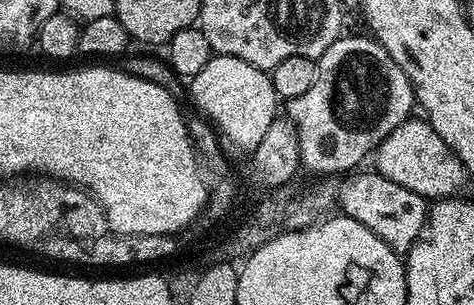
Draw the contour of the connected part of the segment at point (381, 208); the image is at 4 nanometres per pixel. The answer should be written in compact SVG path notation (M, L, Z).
M354 171L341 178L342 186L336 189L337 208L345 216L356 219L356 223L364 223L372 235L388 243L395 253L404 255L426 226L427 198L416 195L416 191L408 191L408 187L400 187L400 183L392 183L392 179L384 179L384 175L376 171L362 172Z

